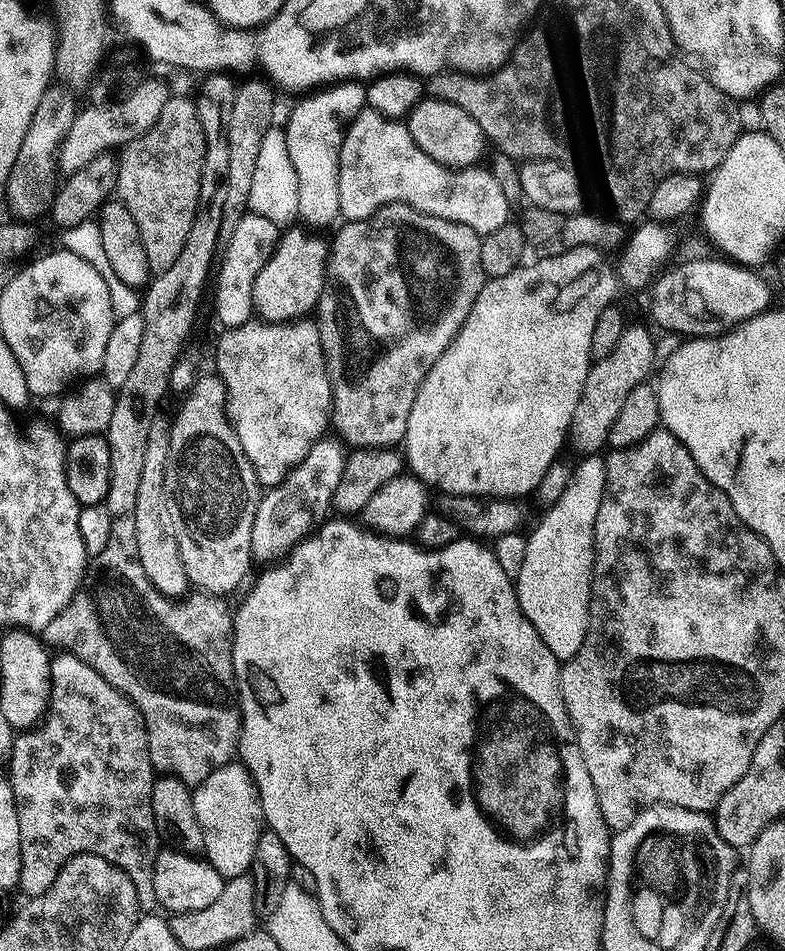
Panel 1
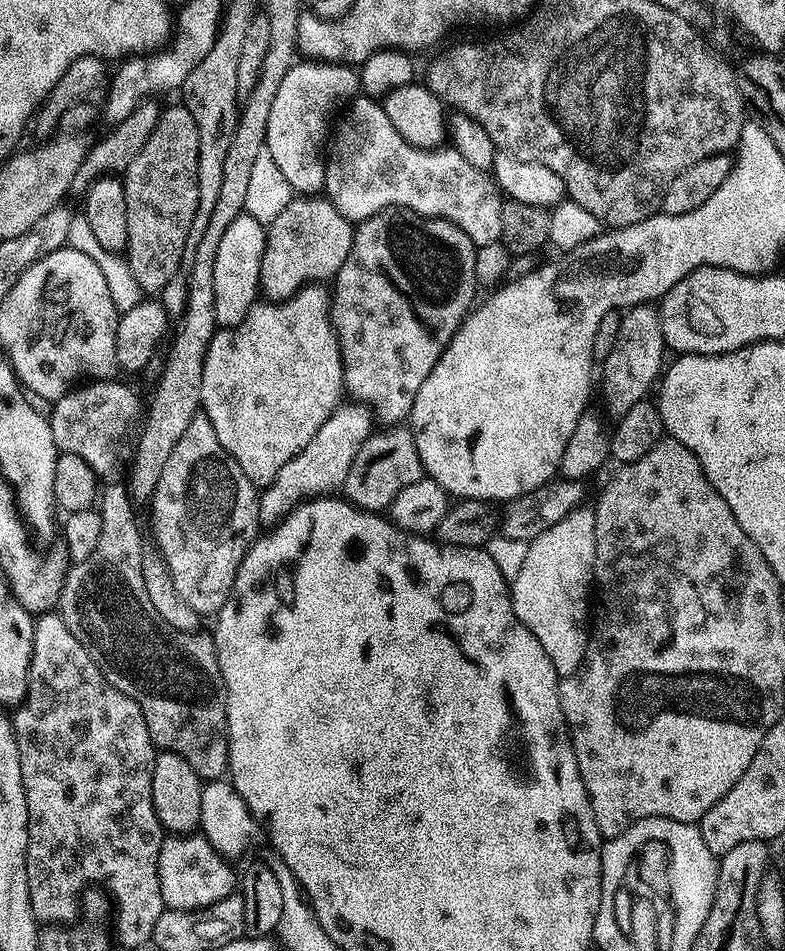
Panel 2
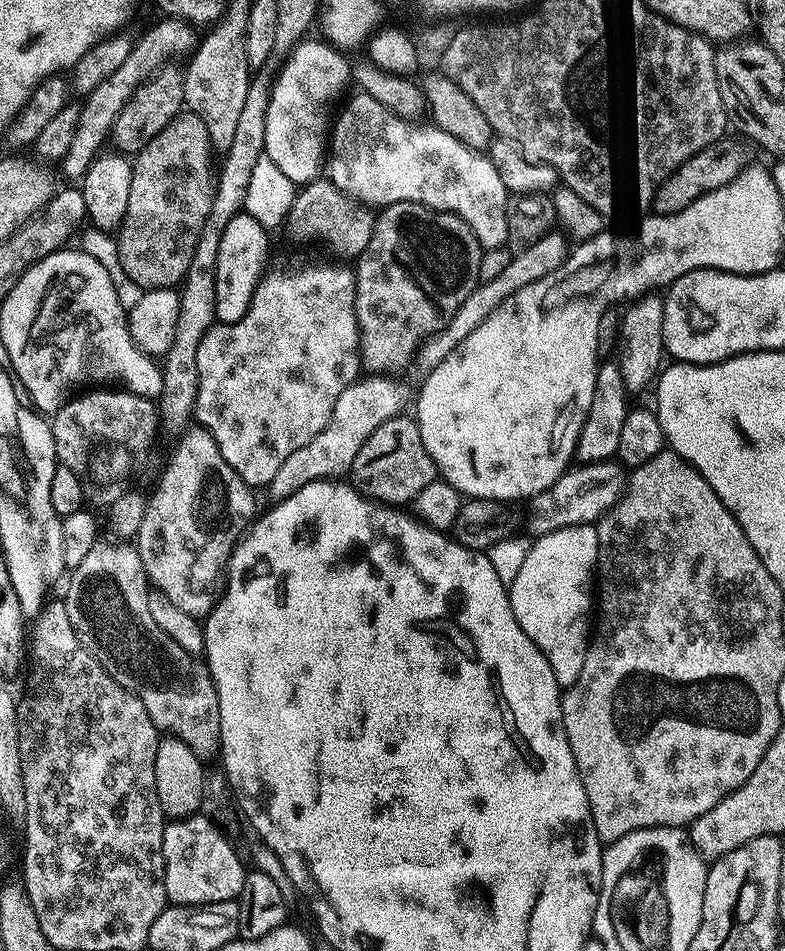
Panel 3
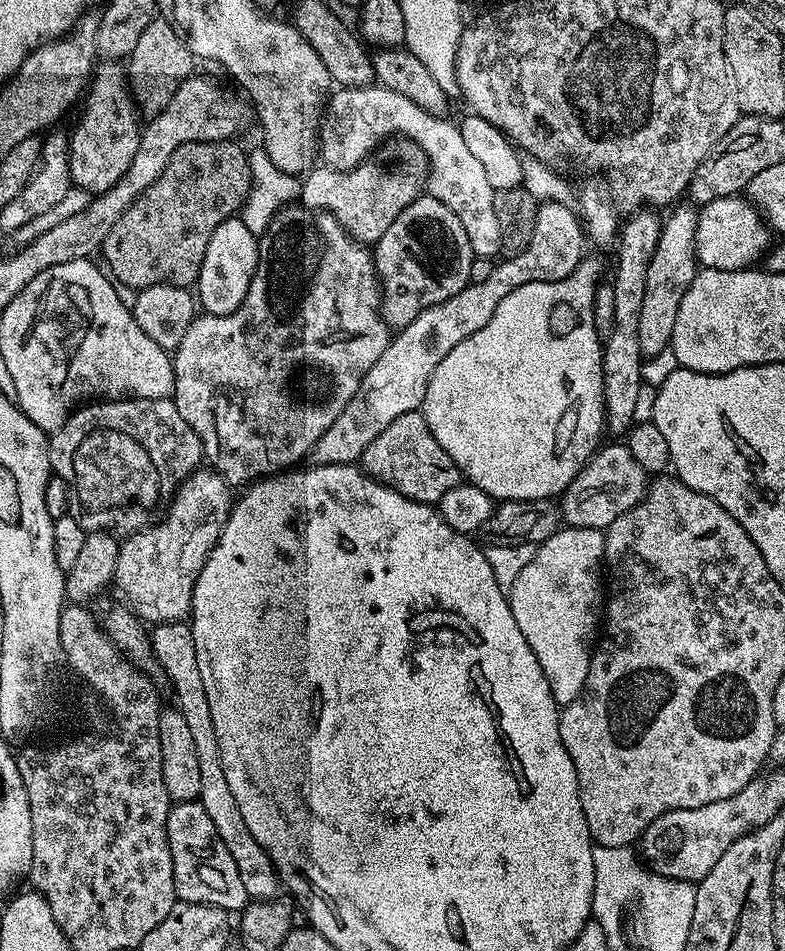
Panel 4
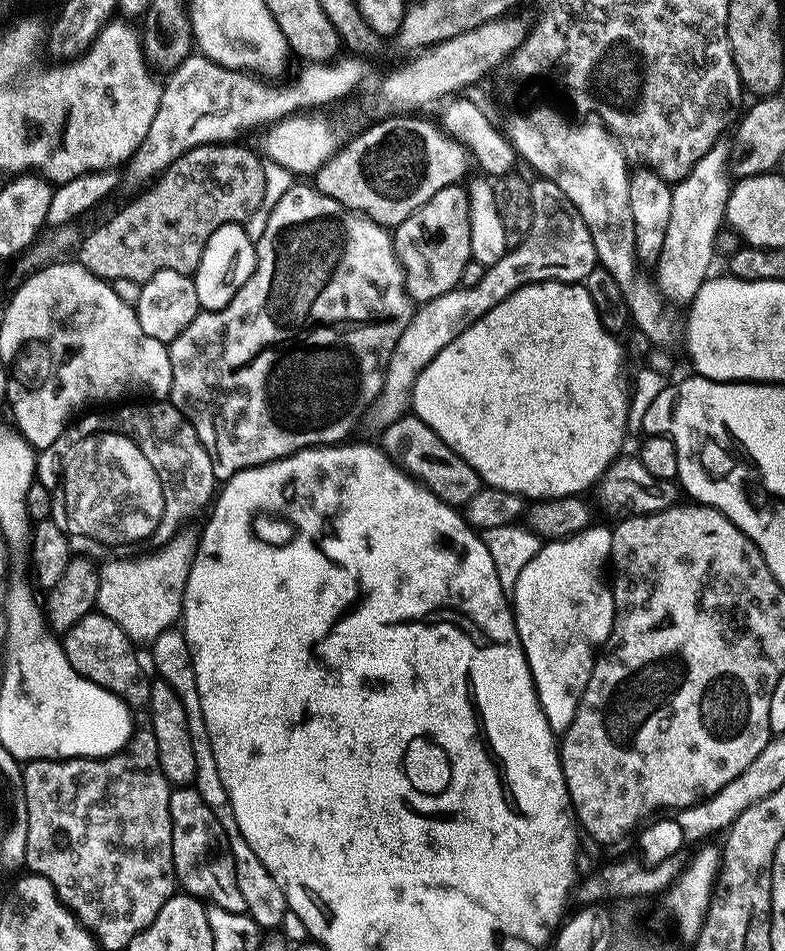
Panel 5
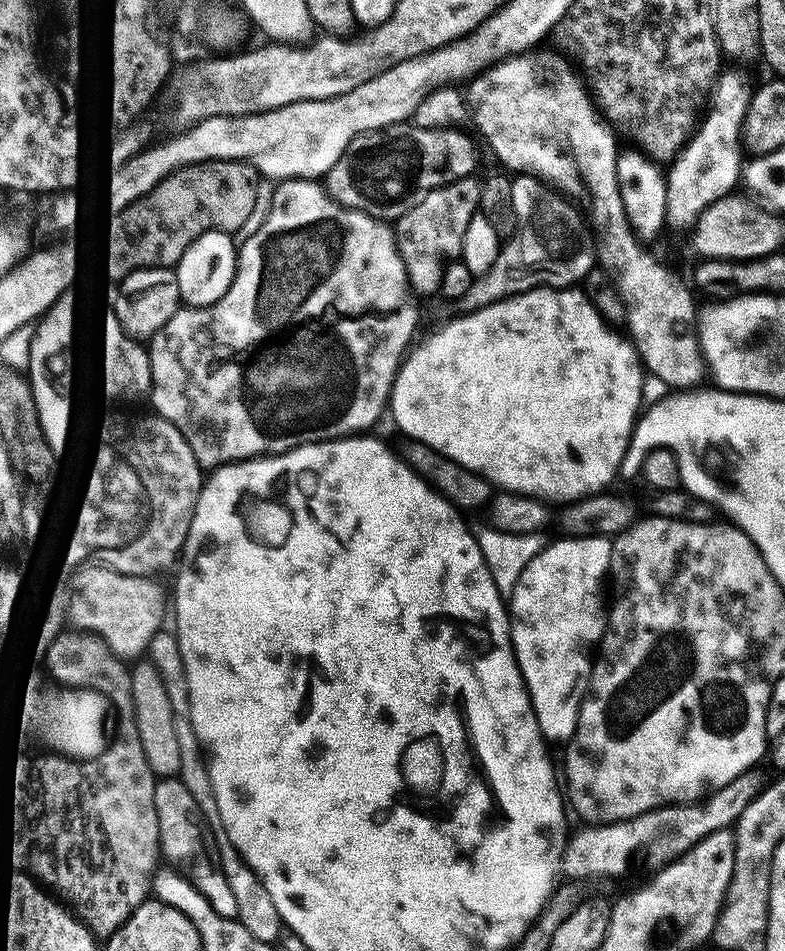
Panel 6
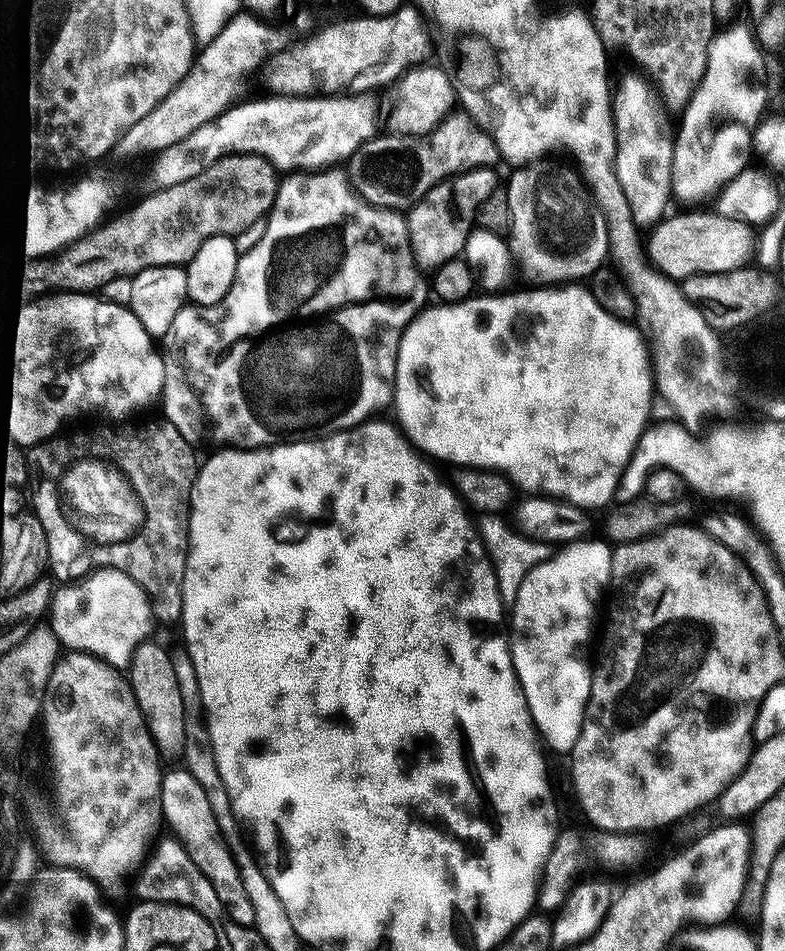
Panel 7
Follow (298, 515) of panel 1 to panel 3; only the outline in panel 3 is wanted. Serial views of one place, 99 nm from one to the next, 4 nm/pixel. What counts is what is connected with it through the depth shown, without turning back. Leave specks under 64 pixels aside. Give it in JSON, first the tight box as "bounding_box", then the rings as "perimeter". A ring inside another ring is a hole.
{"bounding_box":[266,374,414,501],"perimeter":[[[368,374],[358,378],[334,402],[334,414],[330,414],[330,422],[306,446],[294,450],[282,467],[274,474],[271,484],[267,485],[266,492],[272,495],[273,501],[285,500],[294,490],[302,490],[315,480],[334,480],[344,478],[352,471],[354,458],[358,458],[358,450],[362,450],[362,442],[382,426],[390,418],[401,415],[404,408],[409,407],[414,392],[407,388],[400,380],[395,380],[392,374]]]}

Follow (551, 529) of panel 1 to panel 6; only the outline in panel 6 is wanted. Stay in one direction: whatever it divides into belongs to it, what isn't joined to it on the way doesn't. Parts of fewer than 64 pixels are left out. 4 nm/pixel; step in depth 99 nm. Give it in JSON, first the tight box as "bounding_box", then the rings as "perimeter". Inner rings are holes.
{"bounding_box":[510,536,612,742],"perimeter":[[[569,536],[567,538],[559,538],[560,540],[556,540],[553,542],[545,543],[544,548],[540,551],[539,554],[536,555],[528,563],[526,566],[526,570],[522,570],[522,578],[518,578],[518,582],[514,586],[514,590],[512,591],[510,597],[510,612],[514,617],[512,620],[512,646],[516,650],[516,661],[520,663],[520,672],[524,675],[524,684],[528,687],[528,696],[532,699],[532,708],[536,711],[536,717],[538,718],[538,724],[540,726],[540,732],[543,733],[545,741],[553,742],[552,740],[561,740],[561,742],[567,742],[571,740],[572,735],[574,734],[574,730],[576,729],[576,723],[578,722],[578,714],[580,713],[580,706],[584,703],[584,698],[588,694],[588,683],[592,680],[592,666],[594,663],[594,653],[597,651],[598,645],[601,640],[604,638],[604,629],[608,627],[608,608],[606,607],[606,600],[604,604],[604,580],[606,584],[606,577],[610,572],[610,565],[612,562],[612,540],[606,536]]]}

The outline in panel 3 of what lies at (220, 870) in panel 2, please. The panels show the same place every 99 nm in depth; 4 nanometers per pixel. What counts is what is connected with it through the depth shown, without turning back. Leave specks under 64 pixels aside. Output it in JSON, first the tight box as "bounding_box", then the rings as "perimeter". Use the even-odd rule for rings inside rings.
{"bounding_box":[162,814,246,904],"perimeter":[[[205,814],[169,819],[162,834],[166,894],[173,904],[213,904],[239,897],[246,867],[220,828]]]}

